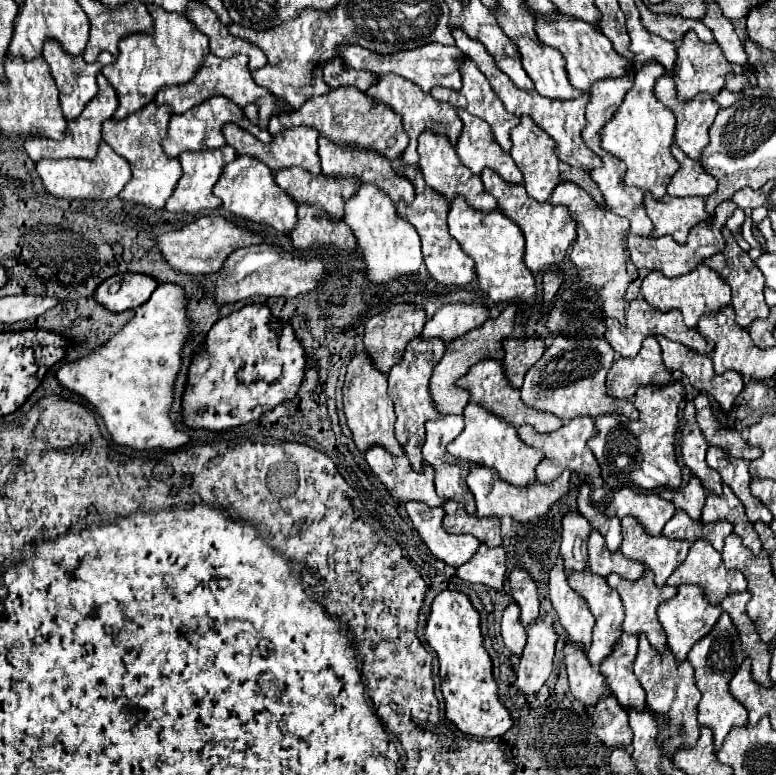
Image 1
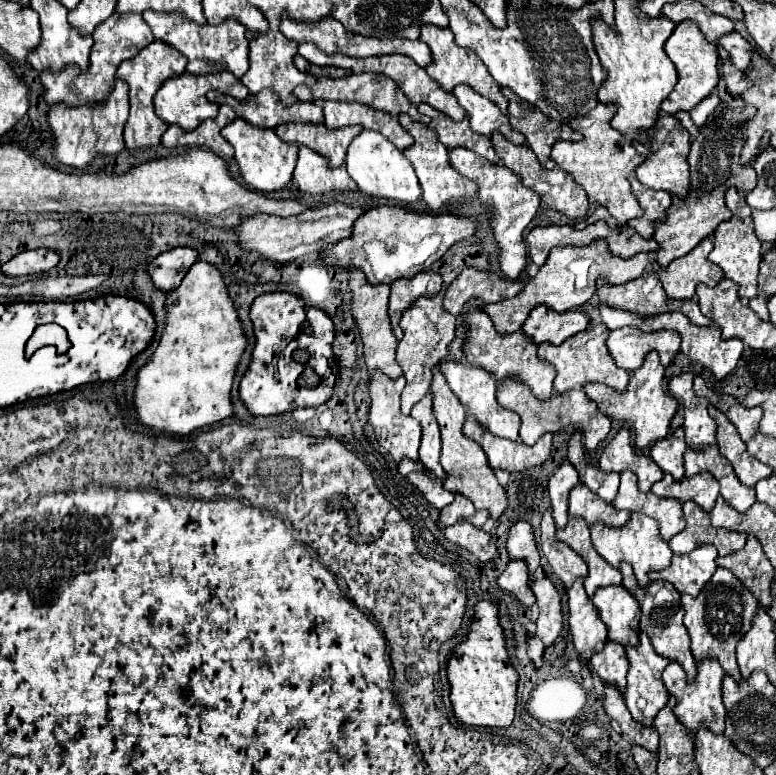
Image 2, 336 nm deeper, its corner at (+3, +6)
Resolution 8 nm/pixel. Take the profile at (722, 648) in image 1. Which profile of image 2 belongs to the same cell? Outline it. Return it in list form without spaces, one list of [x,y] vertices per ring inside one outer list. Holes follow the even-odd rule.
[[[718,568],[706,588],[702,588],[702,594],[698,594],[696,598],[688,598],[688,594],[682,596],[682,606],[686,610],[684,626],[690,634],[690,650],[694,654],[694,660],[702,662],[706,658],[714,658],[720,662],[726,674],[734,676],[736,682],[740,682],[742,676],[736,664],[734,650],[744,634],[752,628],[752,620],[758,612],[758,602],[750,594],[750,590],[746,590],[746,586],[742,586],[742,582],[738,582],[738,578],[730,574],[730,570]]]

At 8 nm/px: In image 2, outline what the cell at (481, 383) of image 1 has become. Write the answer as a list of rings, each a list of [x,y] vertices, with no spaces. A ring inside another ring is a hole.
[[[468,302],[466,310],[462,314],[464,314],[464,320],[470,324],[470,334],[468,334],[468,340],[464,346],[466,362],[494,374],[498,384],[502,384],[508,378],[516,378],[518,382],[526,384],[538,400],[544,400],[544,398],[548,400],[552,396],[552,382],[556,378],[556,370],[550,364],[538,360],[538,356],[536,356],[538,346],[534,346],[534,342],[530,342],[520,330],[512,336],[498,334],[490,316],[486,312],[482,312],[476,302]]]

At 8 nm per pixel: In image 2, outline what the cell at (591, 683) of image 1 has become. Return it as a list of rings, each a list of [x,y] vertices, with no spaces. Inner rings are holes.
[[[582,580],[574,582],[568,590],[568,624],[572,634],[572,644],[580,658],[588,660],[592,654],[600,652],[606,642],[606,626],[602,626],[594,604],[586,598]]]

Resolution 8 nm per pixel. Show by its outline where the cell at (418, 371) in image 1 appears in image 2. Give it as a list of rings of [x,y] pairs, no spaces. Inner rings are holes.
[[[438,294],[434,298],[418,298],[412,310],[404,312],[400,326],[404,330],[404,338],[398,342],[396,360],[406,378],[406,388],[402,392],[402,414],[410,416],[412,406],[420,402],[430,390],[430,378],[432,378],[434,364],[438,364],[442,358],[448,356],[448,344],[454,338],[456,318],[442,308],[442,294]]]

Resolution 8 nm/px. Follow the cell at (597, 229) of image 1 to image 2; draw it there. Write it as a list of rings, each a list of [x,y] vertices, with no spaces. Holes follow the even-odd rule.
[[[598,106],[590,110],[590,114],[582,118],[574,118],[570,126],[574,130],[580,130],[584,134],[584,140],[580,142],[556,142],[552,148],[552,160],[556,166],[572,174],[574,182],[580,184],[588,198],[594,198],[596,204],[608,208],[608,212],[615,217],[619,227],[627,225],[632,219],[639,217],[640,204],[630,192],[628,184],[628,174],[642,164],[642,156],[630,146],[630,140],[626,140],[618,130],[610,126],[610,114],[614,114],[614,106]]]

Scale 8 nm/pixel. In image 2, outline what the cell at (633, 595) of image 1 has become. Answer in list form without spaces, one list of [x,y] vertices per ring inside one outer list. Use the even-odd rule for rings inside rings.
[[[632,514],[630,518],[630,526],[624,526],[622,530],[614,530],[610,526],[592,526],[592,544],[596,548],[596,552],[614,568],[620,568],[622,562],[628,562],[636,574],[638,586],[642,590],[646,590],[646,586],[650,584],[648,580],[648,572],[650,570],[664,570],[670,566],[672,560],[672,550],[666,542],[662,542],[658,538],[658,526],[652,518],[644,516],[644,514]]]

